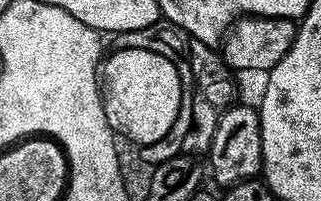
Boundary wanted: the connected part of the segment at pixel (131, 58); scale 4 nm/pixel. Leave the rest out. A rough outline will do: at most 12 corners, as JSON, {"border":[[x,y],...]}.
{"border":[[151,50],[101,64],[109,126],[161,144],[185,102],[181,69]]}

